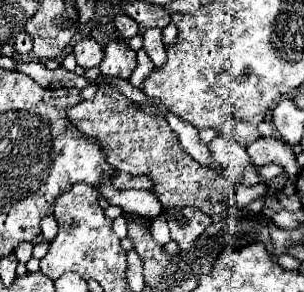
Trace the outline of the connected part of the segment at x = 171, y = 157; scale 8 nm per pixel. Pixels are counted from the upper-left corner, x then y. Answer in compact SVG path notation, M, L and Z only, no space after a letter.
M99 86L99 94L91 100L83 100L69 110L71 122L89 138L101 142L107 150L107 162L121 172L149 174L153 178L153 190L161 198L163 206L197 206L197 210L217 216L225 214L231 206L231 182L217 170L195 162L179 144L177 134L171 130L163 116L151 116L139 112L117 88Z

